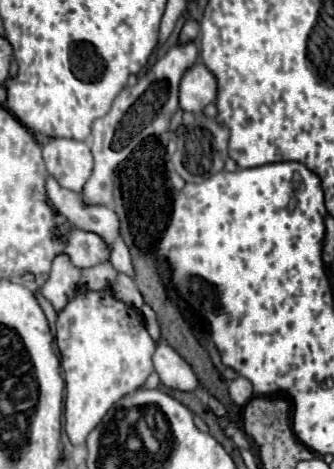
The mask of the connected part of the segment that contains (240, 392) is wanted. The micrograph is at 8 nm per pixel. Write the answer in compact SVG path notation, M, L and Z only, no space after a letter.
M243 376L231 380L229 382L229 396L231 396L231 400L237 406L247 404L253 398L253 386L251 386L251 382L247 378L243 378Z

